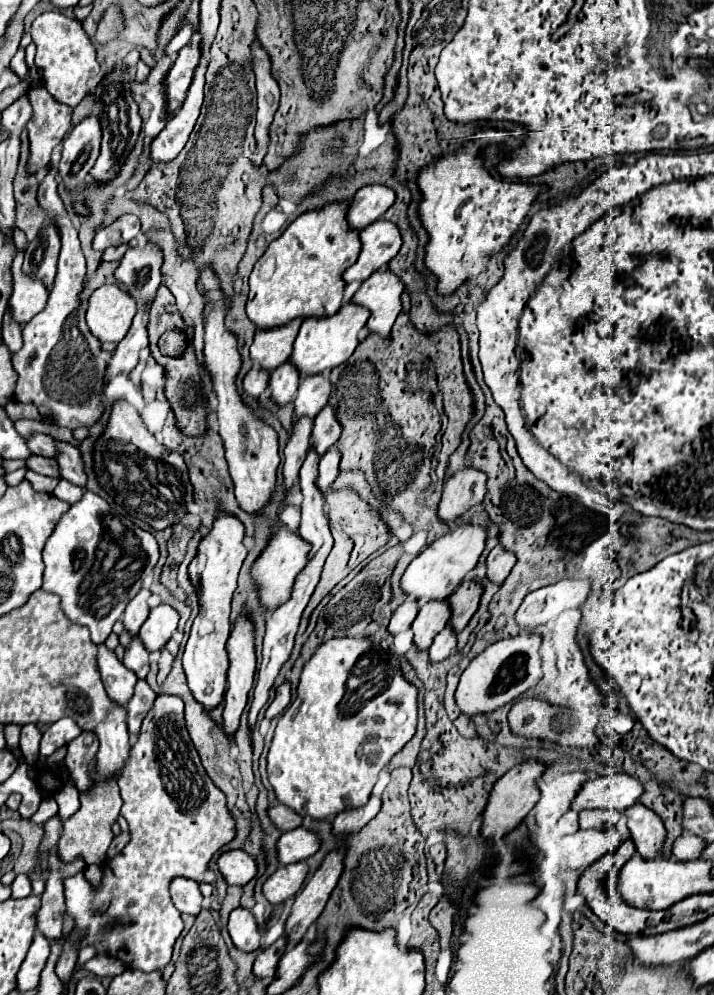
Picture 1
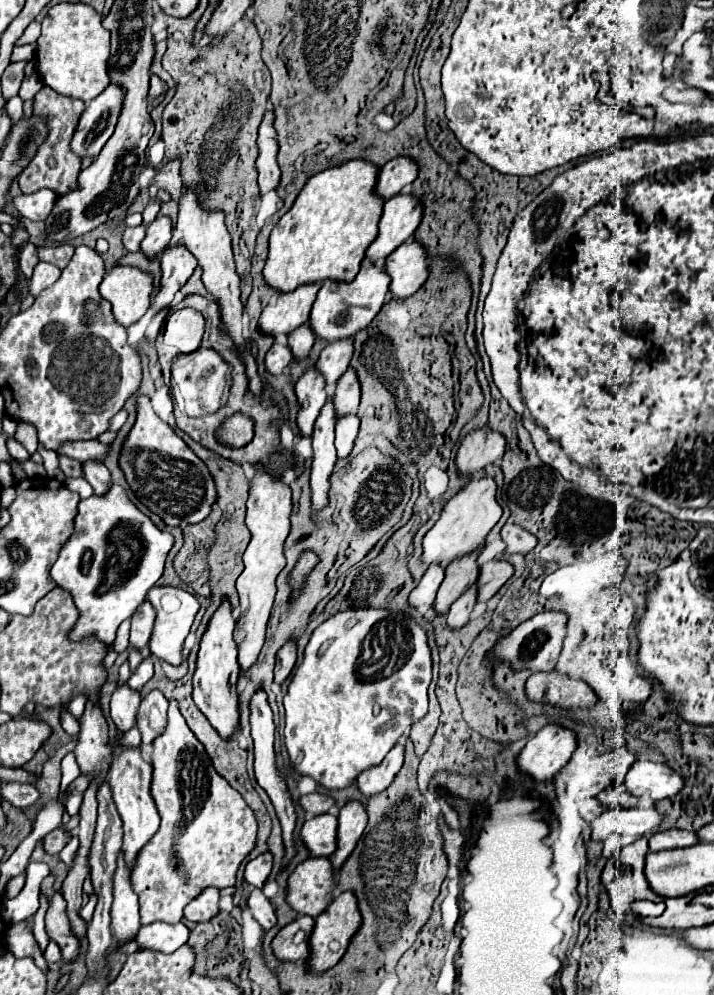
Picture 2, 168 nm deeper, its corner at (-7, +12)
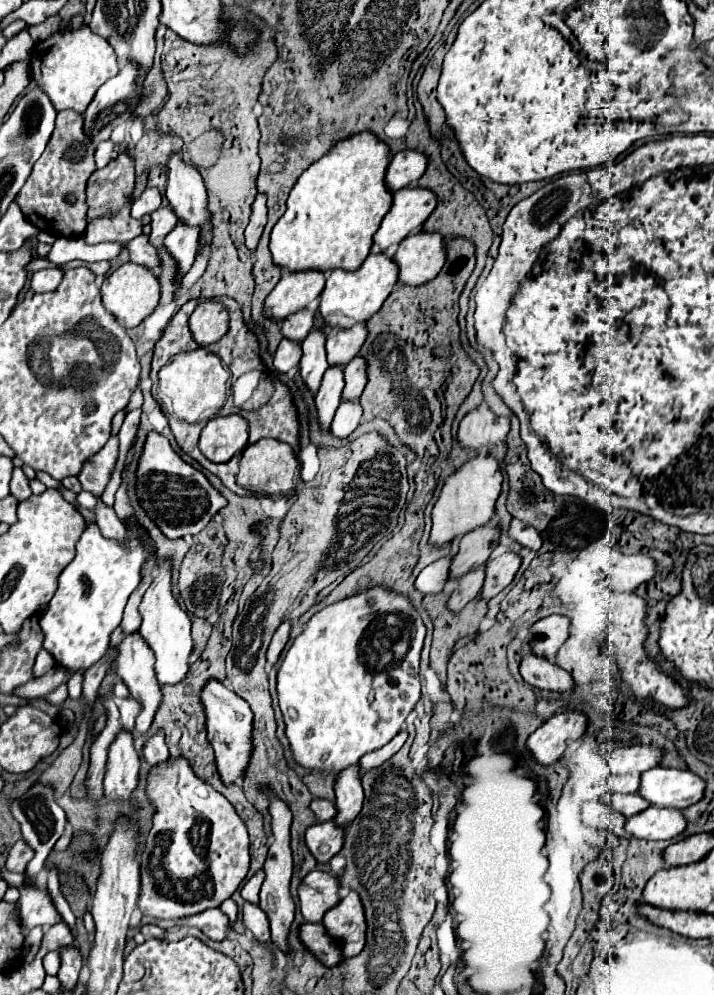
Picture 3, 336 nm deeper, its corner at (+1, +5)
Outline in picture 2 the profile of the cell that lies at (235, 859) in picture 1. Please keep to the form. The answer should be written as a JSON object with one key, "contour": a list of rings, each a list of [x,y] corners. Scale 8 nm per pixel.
{"contour":[[[263,852],[259,854],[257,858],[249,860],[247,866],[245,866],[245,880],[251,884],[251,886],[257,886],[257,888],[263,888],[269,872],[271,872],[271,866],[273,866],[273,858],[269,852]]]}

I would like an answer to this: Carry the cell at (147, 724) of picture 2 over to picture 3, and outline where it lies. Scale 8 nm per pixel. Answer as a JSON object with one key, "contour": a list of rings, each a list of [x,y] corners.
{"contour":[[[151,735],[151,739],[147,741],[145,749],[143,749],[145,761],[149,765],[161,765],[169,759],[169,749],[165,745],[165,737],[163,735]]]}

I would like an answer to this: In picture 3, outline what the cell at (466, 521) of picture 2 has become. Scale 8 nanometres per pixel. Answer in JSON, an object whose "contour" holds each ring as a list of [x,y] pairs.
{"contour":[[[477,455],[463,463],[459,469],[455,469],[445,479],[441,495],[433,507],[431,543],[443,545],[447,541],[453,541],[461,533],[469,533],[475,527],[489,523],[495,513],[495,501],[501,493],[501,483],[503,483],[501,465],[491,455]]]}

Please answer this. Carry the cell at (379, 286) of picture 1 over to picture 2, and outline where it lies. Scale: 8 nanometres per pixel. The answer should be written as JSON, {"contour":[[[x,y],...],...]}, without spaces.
{"contour":[[[407,240],[385,260],[385,272],[391,278],[391,298],[405,300],[413,296],[427,280],[427,256],[419,242]]]}

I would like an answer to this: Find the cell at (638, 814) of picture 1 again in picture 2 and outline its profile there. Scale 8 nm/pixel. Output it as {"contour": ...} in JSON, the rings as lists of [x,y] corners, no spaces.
{"contour":[[[663,830],[663,832],[655,832],[649,838],[649,850],[651,852],[659,852],[659,850],[673,850],[673,848],[687,848],[697,844],[697,836],[695,832],[687,832],[687,830]]]}

